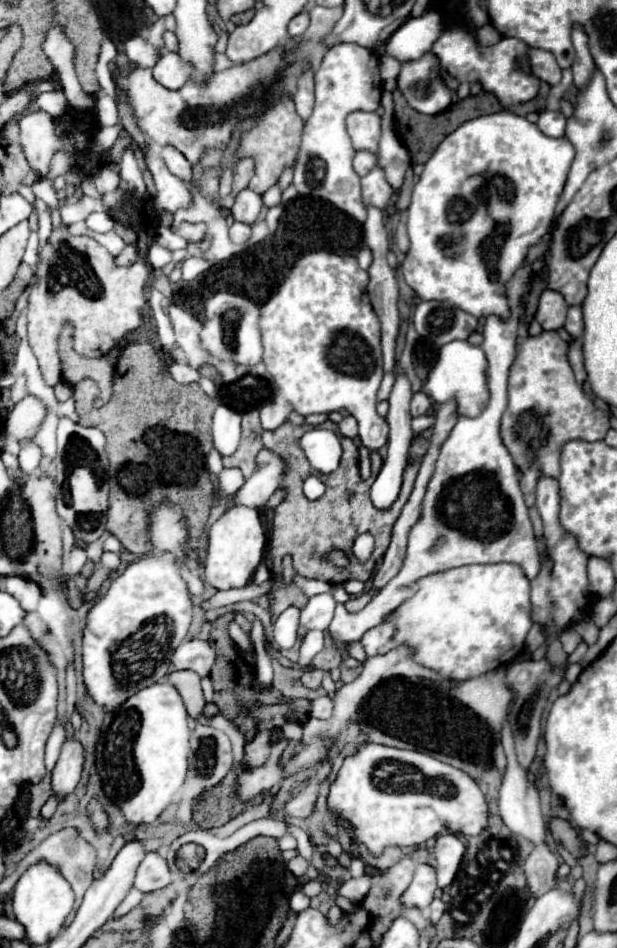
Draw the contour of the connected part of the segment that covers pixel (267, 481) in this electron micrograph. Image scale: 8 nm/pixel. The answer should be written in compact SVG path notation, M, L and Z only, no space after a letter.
M264 448L258 454L256 462L260 464L260 470L256 470L242 484L242 488L230 498L230 502L226 504L226 510L234 508L234 506L246 506L246 508L258 510L266 504L266 500L272 496L272 492L276 488L280 488L282 474L286 470L284 460L276 452L270 452L268 448Z

